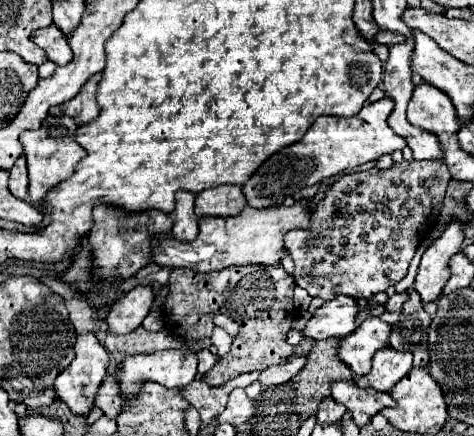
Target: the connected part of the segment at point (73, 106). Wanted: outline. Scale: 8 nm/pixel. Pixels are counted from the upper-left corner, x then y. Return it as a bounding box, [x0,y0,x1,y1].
[50,74,101,126]

